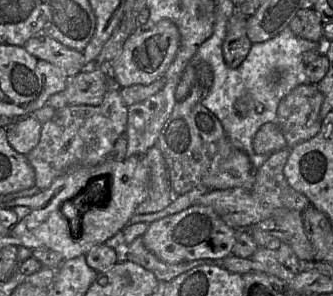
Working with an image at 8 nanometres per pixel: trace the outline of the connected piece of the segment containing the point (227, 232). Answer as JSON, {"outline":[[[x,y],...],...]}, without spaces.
{"outline":[[[193,204],[176,214],[150,223],[142,237],[145,247],[158,259],[178,264],[205,258],[223,260],[231,254],[236,243],[236,229],[228,226],[213,208]]]}

